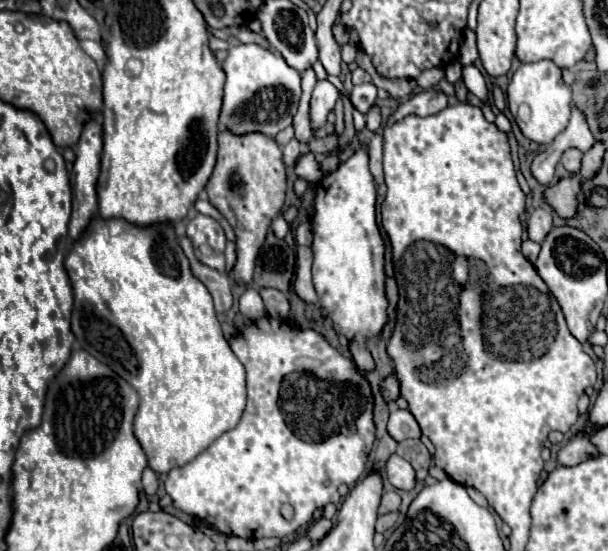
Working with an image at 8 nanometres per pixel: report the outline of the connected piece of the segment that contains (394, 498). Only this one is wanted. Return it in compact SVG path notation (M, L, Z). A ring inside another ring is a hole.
M388 491L382 495L382 503L380 503L380 509L378 513L384 515L384 513L392 513L400 507L400 495L396 491Z

